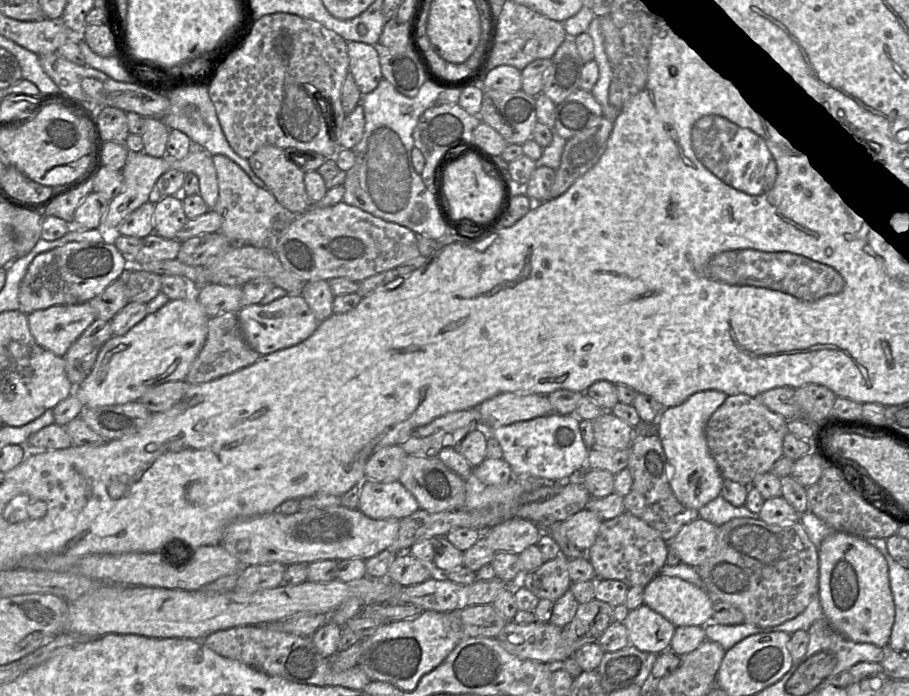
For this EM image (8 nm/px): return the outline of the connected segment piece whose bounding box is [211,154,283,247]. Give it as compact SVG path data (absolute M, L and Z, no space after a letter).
M220 154L212 156L216 169L219 196L213 209L222 219L219 232L230 241L254 247L266 246L272 238L273 222L283 208L270 192L258 187L234 161Z

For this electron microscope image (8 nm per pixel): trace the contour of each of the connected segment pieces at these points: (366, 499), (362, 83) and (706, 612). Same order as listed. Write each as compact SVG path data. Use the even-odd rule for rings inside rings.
M364 479L361 483L358 509L372 519L403 519L420 509L415 497L399 482L377 482Z
M348 42L347 53L349 72L361 94L372 92L383 78L376 47L361 42Z
M659 574L644 587L643 598L643 604L661 614L676 628L686 626L705 627L712 621L713 600L705 591L682 579Z

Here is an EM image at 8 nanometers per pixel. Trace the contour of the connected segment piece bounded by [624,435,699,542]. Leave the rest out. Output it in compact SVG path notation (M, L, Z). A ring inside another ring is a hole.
M658 435L634 438L629 449L627 469L632 475L633 483L629 494L624 497L625 510L657 530L664 541L670 542L684 525L699 518L698 510L684 507L674 495L670 486L670 465Z

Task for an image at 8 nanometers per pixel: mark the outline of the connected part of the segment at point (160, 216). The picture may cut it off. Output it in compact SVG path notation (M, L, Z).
M182 195L164 196L155 202L154 232L166 239L176 239L187 217L182 206Z

